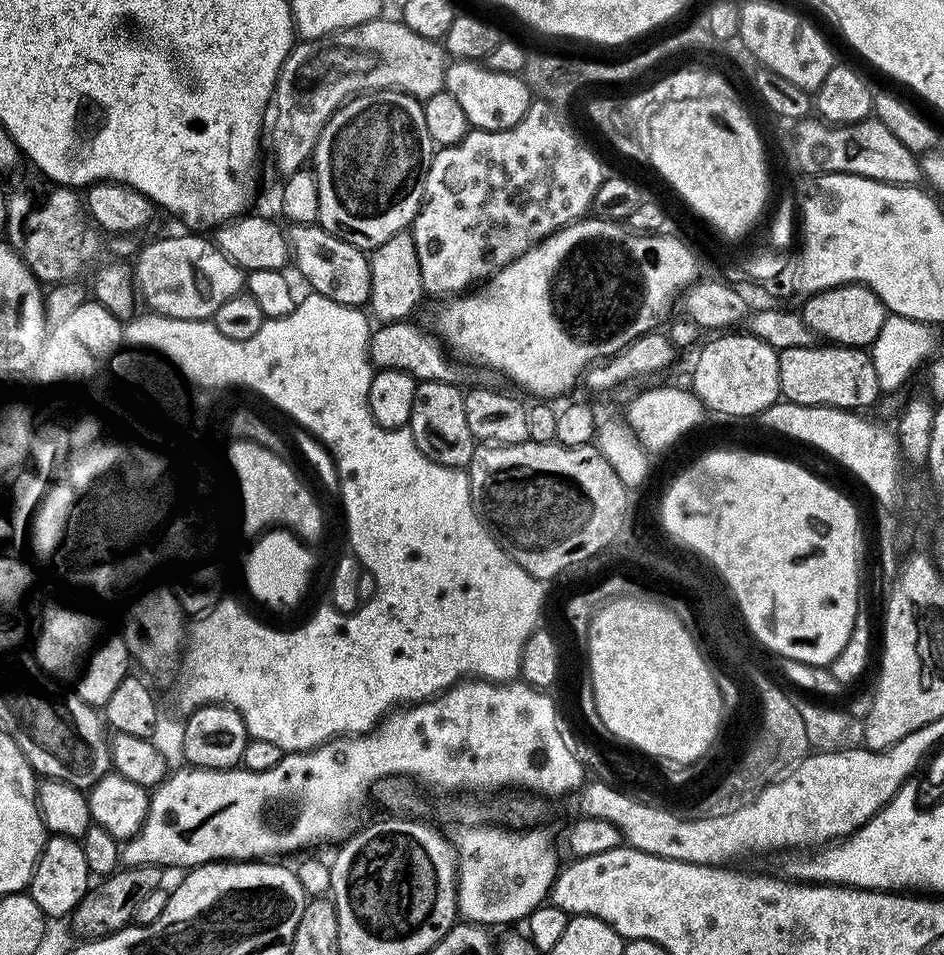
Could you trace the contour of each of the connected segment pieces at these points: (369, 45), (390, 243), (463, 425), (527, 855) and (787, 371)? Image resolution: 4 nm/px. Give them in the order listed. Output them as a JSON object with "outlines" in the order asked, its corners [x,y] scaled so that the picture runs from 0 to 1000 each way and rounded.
{"outlines":[[[[401,19],[390,23],[383,23],[382,26],[371,27],[370,30],[362,30],[360,34],[354,34],[347,38],[343,38],[338,42],[319,41],[317,44],[310,45],[309,54],[303,61],[303,65],[299,65],[297,70],[297,83],[292,85],[292,94],[290,97],[290,117],[292,113],[292,123],[287,123],[286,134],[288,130],[288,142],[292,146],[292,163],[297,166],[298,185],[303,186],[308,180],[319,179],[327,171],[329,161],[335,155],[335,146],[339,143],[341,132],[345,132],[345,128],[351,121],[373,102],[381,99],[382,96],[392,96],[395,94],[414,94],[416,96],[429,96],[434,98],[441,105],[446,107],[460,103],[460,98],[471,95],[470,83],[472,82],[472,73],[477,66],[477,60],[471,54],[470,47],[465,42],[457,42],[456,40],[447,40],[447,36],[439,36],[439,31],[434,31],[434,27],[430,27],[427,20],[409,21],[410,19]]],[[[429,241],[417,245],[410,249],[399,260],[393,262],[390,268],[391,285],[392,285],[392,304],[389,321],[394,321],[393,330],[399,331],[399,336],[412,339],[418,335],[433,334],[438,329],[436,326],[445,318],[445,313],[450,313],[451,307],[449,296],[447,295],[447,279],[443,279],[443,258],[439,255],[439,249],[435,242]]],[[[477,400],[442,401],[439,408],[439,429],[434,429],[431,447],[436,451],[443,471],[451,480],[464,484],[474,490],[495,491],[498,480],[506,463],[498,454],[498,445],[494,442],[493,407]]],[[[504,861],[499,865],[492,865],[492,868],[484,875],[481,875],[481,887],[483,889],[483,954],[488,964],[514,970],[522,970],[521,968],[538,968],[534,970],[542,970],[546,969],[542,968],[546,963],[554,964],[571,947],[577,946],[584,935],[585,925],[589,921],[591,904],[589,905],[589,892],[585,889],[585,880],[575,871],[576,869],[572,865],[560,866],[558,869],[548,869],[537,865],[522,865],[517,861]]],[[[865,359],[859,364],[841,362],[827,364],[824,369],[824,400],[829,418],[850,425],[871,425],[872,427],[897,427],[919,429],[928,418],[934,415],[929,388],[926,387],[922,368],[913,364],[894,364],[891,360]]]]}

